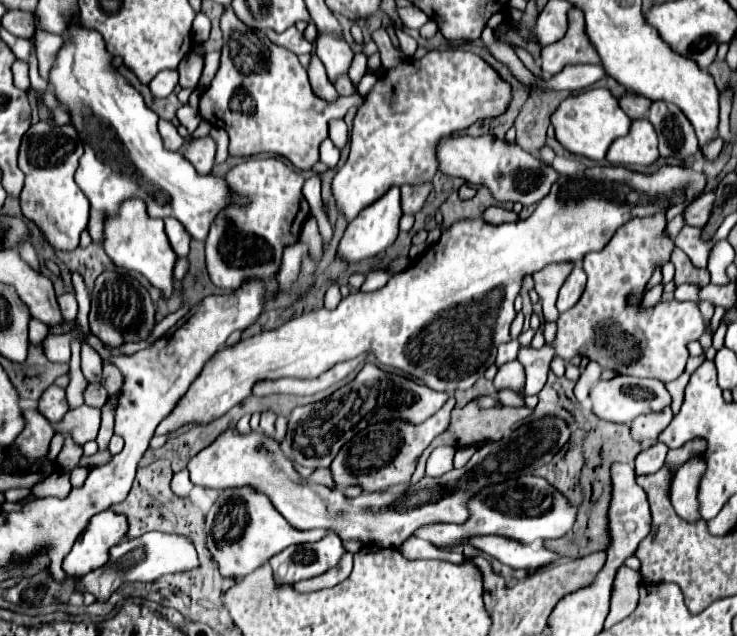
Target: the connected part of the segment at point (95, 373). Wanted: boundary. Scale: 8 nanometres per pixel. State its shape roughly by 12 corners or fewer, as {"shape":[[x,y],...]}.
{"shape":[[81,346],[81,370],[88,383],[102,378],[101,357]]}

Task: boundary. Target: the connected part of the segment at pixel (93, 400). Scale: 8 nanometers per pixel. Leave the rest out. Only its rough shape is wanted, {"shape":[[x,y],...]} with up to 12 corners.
{"shape":[[87,384],[87,406],[103,408],[109,394],[101,384]]}

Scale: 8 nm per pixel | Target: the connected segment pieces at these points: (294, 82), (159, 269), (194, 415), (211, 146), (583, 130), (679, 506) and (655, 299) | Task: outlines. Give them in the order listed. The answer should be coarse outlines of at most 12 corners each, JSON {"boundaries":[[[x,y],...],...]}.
{"boundaries":[[[221,18],[221,66],[199,112],[229,130],[231,156],[319,160],[325,102],[299,58]],[[137,200],[105,222],[115,266],[175,294],[177,256]],[[593,166],[527,220],[443,230],[385,288],[213,354],[165,435],[259,380],[371,352],[467,390],[525,276],[601,250],[705,174]],[[211,136],[181,148],[199,174],[211,174],[217,144]],[[607,88],[565,98],[551,116],[557,140],[605,160],[631,120]],[[685,462],[673,478],[671,502],[689,522],[697,514],[697,486],[705,462]],[[663,284],[645,294],[643,306],[653,308],[661,302]]]}

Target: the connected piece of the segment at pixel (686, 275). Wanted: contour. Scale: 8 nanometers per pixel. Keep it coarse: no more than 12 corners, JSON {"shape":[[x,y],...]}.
{"shape":[[673,250],[675,286],[709,284],[709,272],[695,268],[683,250]]}

